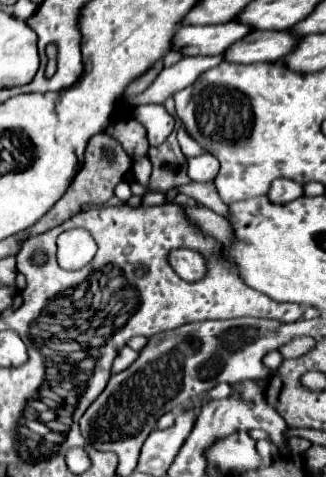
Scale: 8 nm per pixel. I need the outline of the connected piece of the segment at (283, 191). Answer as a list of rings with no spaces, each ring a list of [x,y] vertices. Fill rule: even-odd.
[[[277,178],[271,188],[269,188],[269,200],[275,204],[287,204],[299,196],[303,196],[303,186],[299,182],[287,180],[287,178]]]

